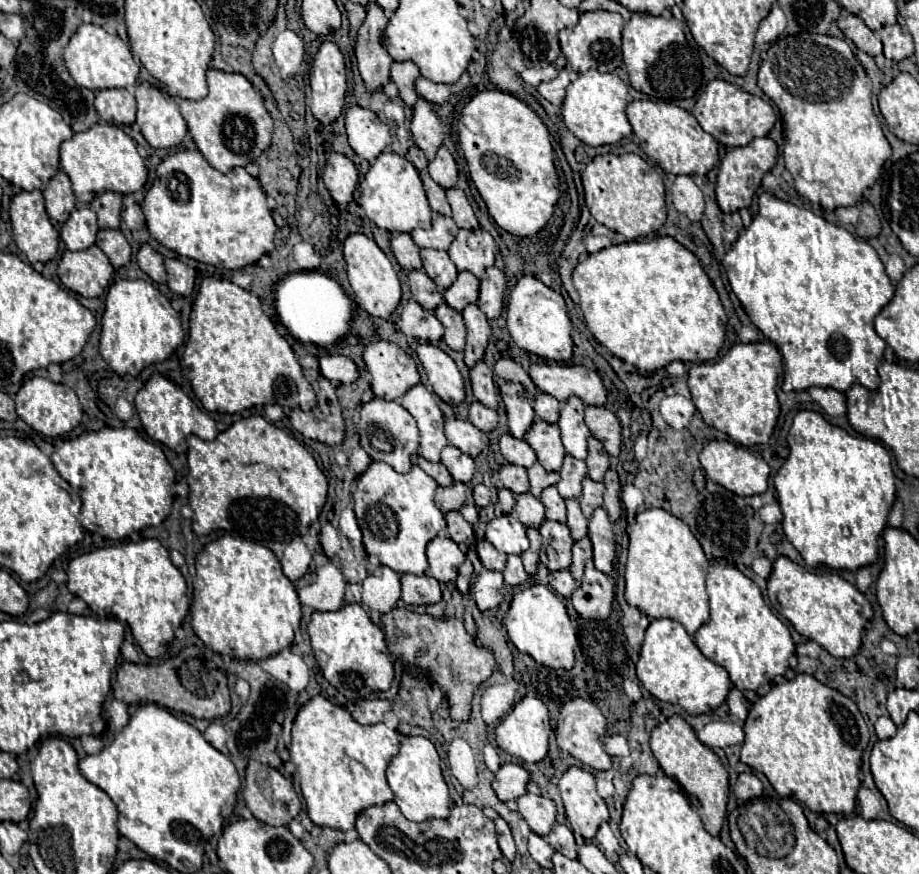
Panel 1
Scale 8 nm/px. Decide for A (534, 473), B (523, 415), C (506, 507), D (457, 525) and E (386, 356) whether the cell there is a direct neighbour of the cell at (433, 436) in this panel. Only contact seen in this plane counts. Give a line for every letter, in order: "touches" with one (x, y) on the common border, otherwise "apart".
A: apart
B: apart
C: apart
D: apart
E: touches (407, 390)

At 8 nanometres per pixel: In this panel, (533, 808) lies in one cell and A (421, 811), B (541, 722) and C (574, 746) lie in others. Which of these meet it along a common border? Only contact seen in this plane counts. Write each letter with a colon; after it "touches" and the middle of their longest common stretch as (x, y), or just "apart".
A: apart
B: apart
C: apart

